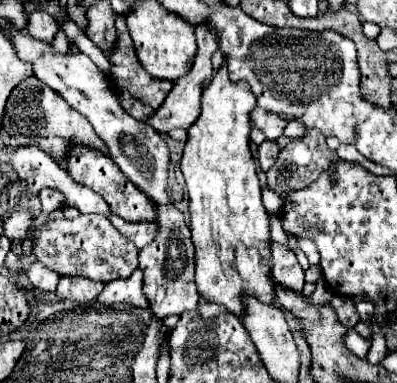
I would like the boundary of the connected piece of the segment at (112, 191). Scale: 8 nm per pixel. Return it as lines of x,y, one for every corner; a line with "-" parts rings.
78,146
72,150
72,156
64,168
66,168
66,172
70,172
70,176
76,182
98,192
110,204
112,214
118,214
120,218
124,218
128,222
144,222
144,220
152,222
152,220
156,220
156,216
158,216
156,208
158,206
152,202
152,198
148,198
144,192
138,192
138,188
120,172
120,168
116,168
114,160
104,156
102,152

